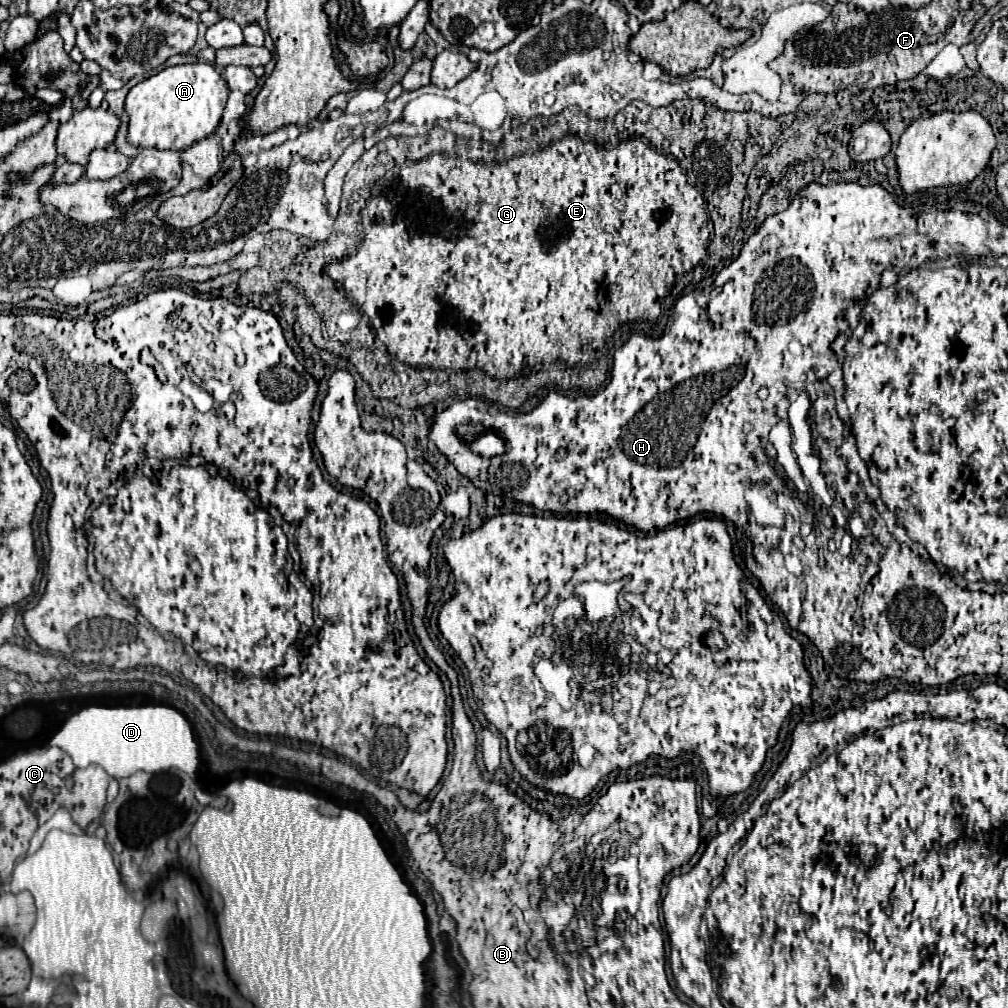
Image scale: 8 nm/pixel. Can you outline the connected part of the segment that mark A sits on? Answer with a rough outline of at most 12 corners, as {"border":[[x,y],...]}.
{"border":[[212,64],[170,66],[126,96],[128,142],[186,150],[220,124]]}

